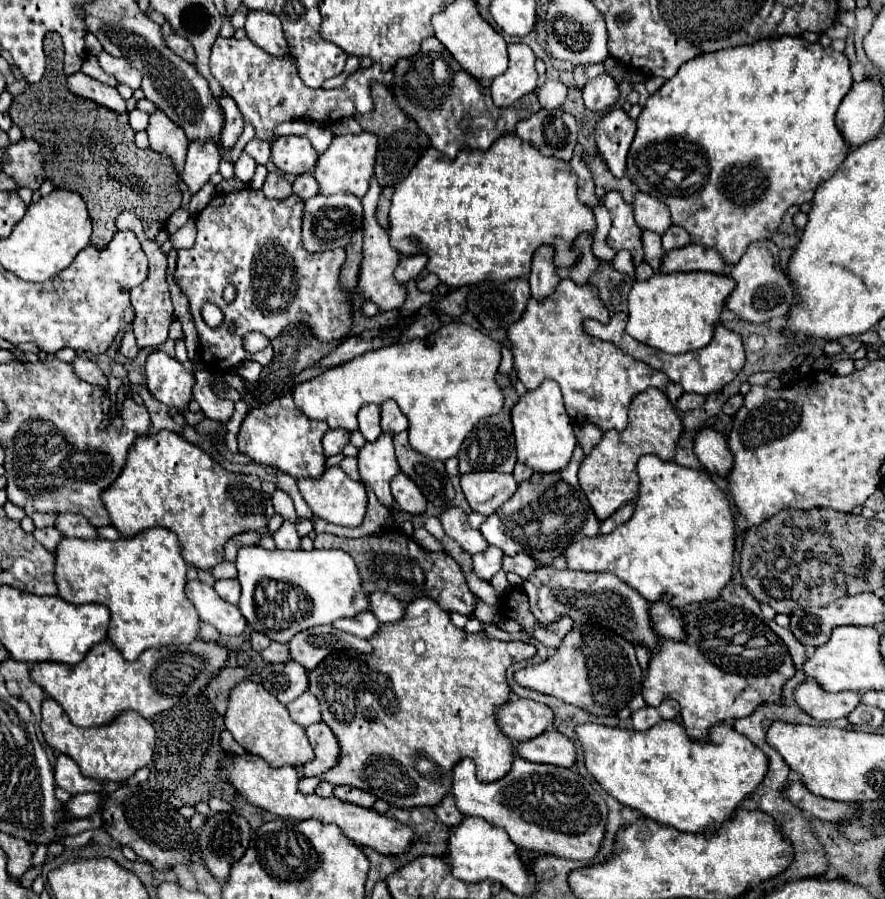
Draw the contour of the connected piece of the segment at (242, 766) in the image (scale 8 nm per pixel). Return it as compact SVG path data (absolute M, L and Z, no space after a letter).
M240 755L224 763L224 777L230 779L234 783L234 787L238 789L238 793L250 801L256 807L262 807L274 815L280 817L292 817L292 819L318 819L320 823L334 823L340 829L344 829L344 833L356 843L356 845L364 845L364 847L372 847L374 851L382 853L382 855L402 855L410 849L410 845L414 843L414 829L394 821L386 815L380 815L374 809L364 809L358 807L354 803L344 803L336 797L318 797L316 793L312 795L304 795L298 789L298 773L294 767L286 765L286 767L270 767L262 757L256 755Z

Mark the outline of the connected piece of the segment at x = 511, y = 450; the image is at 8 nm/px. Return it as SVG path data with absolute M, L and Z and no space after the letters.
M500 375L500 385L504 389L504 409L492 417L486 417L482 419L478 425L476 425L476 431L470 435L472 441L476 441L478 445L478 455L472 459L470 455L470 445L474 443L464 443L460 453L458 453L458 459L460 459L460 473L468 473L468 471L498 471L498 473L512 473L514 465L516 465L516 447L514 447L514 435L512 435L512 421L510 421L510 411L512 407L516 405L518 401L518 393L516 389L512 387L512 381L508 375Z

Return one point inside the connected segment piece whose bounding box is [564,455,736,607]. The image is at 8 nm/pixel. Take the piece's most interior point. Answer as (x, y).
(680, 541)

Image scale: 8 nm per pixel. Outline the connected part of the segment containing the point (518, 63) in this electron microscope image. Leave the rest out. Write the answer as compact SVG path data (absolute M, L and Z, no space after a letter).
M524 43L508 45L510 65L508 71L492 81L492 99L498 107L510 107L514 101L536 89L538 73L534 69L536 55Z

